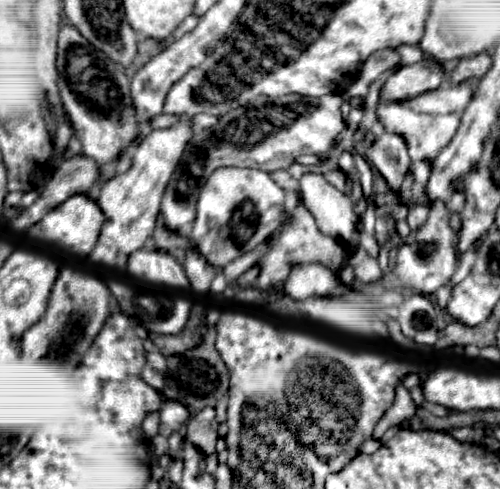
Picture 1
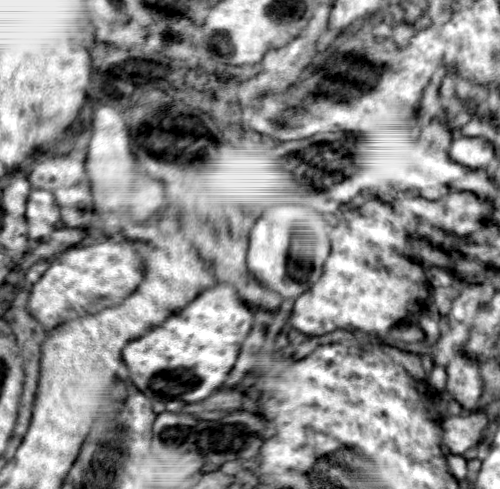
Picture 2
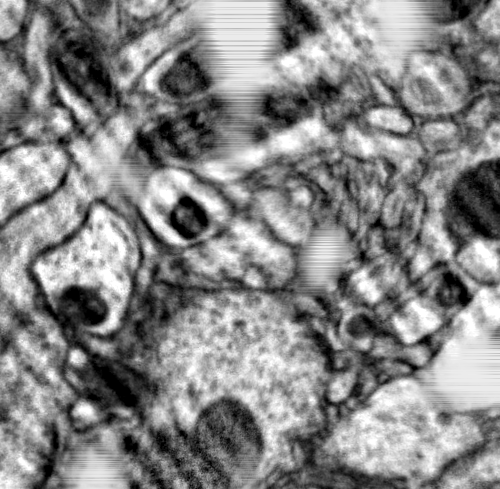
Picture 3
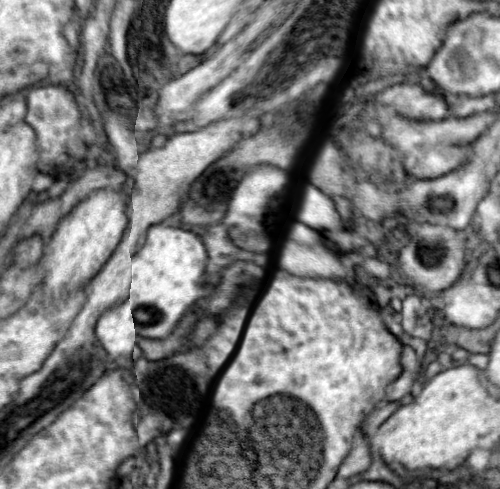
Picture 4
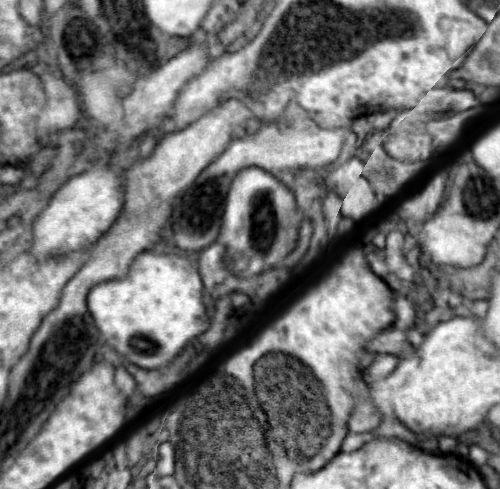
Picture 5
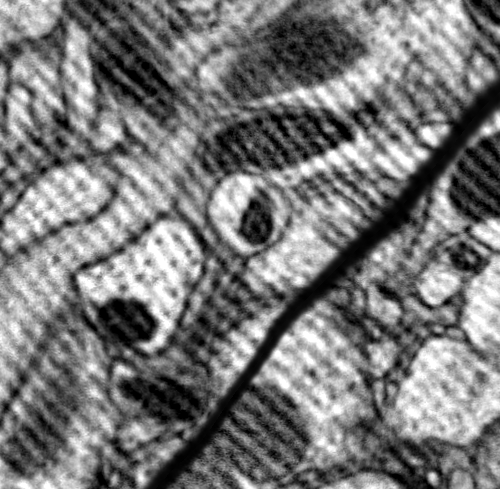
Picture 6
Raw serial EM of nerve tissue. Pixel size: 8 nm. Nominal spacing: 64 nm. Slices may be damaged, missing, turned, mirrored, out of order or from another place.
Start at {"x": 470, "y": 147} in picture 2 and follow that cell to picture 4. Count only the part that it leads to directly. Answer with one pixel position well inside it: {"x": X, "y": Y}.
{"x": 411, "y": 102}

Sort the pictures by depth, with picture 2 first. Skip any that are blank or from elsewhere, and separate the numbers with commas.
2, 6, 3, 1, 4, 5

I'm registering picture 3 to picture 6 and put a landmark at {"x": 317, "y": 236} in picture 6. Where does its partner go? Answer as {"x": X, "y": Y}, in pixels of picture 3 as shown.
{"x": 265, "y": 228}

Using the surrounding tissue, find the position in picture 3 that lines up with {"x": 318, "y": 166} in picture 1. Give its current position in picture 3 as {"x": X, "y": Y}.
{"x": 285, "y": 180}

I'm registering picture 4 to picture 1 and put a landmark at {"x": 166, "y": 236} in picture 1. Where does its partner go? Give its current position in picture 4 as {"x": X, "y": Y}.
{"x": 191, "y": 217}

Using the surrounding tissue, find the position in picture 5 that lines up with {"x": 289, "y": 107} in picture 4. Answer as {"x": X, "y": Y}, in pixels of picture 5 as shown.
{"x": 268, "y": 119}

